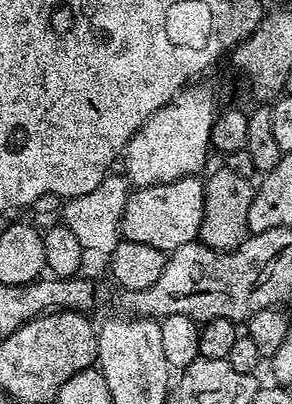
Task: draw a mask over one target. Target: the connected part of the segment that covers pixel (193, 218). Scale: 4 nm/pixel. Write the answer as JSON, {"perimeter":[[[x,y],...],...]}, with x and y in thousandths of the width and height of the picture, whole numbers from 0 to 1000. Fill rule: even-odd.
{"perimeter":[[[678,436],[592,443],[592,453],[479,458],[435,483],[428,522],[414,532],[408,582],[425,597],[497,601],[582,631],[606,611],[671,594],[702,532],[699,450]]]}

